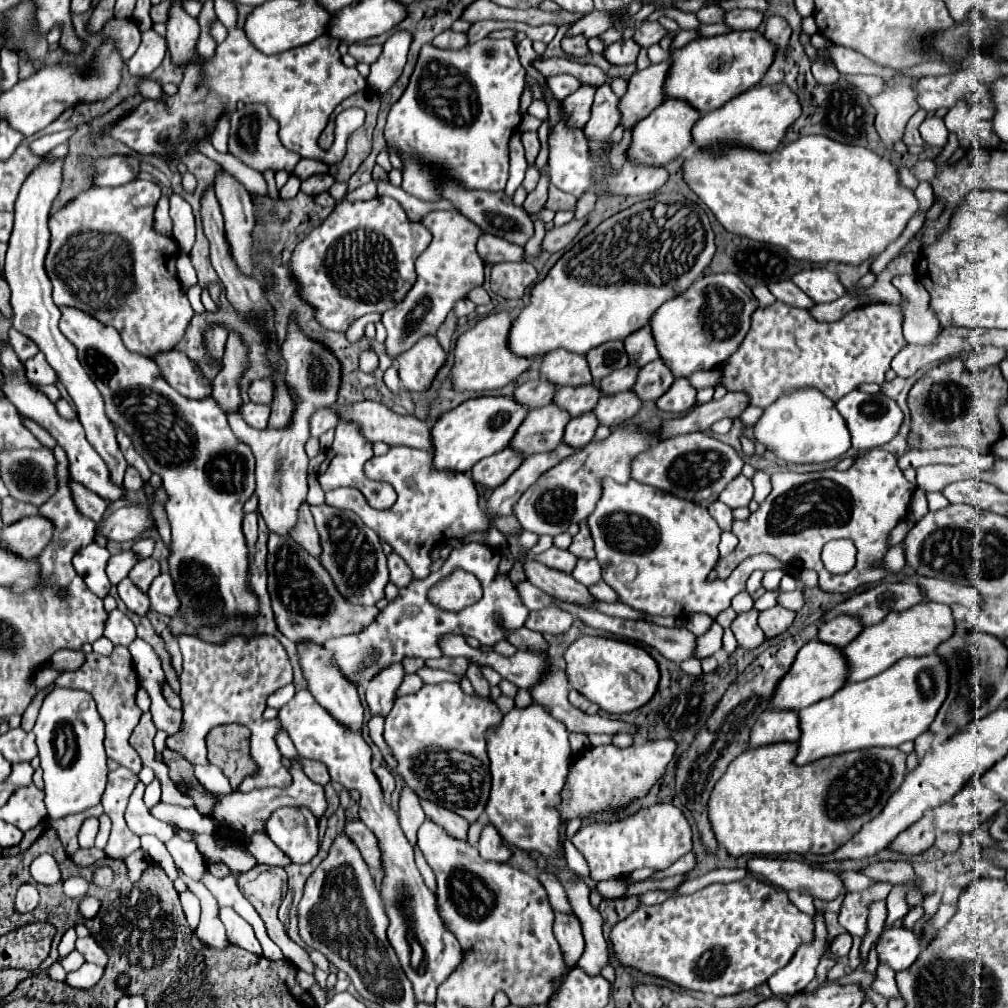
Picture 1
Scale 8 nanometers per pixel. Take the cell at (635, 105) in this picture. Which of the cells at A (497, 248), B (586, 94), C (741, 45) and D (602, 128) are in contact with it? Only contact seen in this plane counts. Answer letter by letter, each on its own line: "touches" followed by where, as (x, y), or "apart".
A: apart
B: apart
C: touches (663, 80)
D: touches (618, 111)

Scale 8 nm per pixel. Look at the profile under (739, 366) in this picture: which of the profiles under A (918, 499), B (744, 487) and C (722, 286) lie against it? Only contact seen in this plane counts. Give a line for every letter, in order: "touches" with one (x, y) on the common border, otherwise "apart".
A: apart
B: apart
C: touches (742, 339)

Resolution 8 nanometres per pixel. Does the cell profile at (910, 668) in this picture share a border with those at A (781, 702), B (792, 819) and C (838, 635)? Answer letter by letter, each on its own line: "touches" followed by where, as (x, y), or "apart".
A: touches (823, 698)
B: touches (837, 754)
C: apart

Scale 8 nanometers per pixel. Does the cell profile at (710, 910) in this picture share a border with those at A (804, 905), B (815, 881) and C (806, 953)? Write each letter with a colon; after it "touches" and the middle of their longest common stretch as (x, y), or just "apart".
A: touches (796, 907)
B: touches (769, 882)
C: touches (797, 950)

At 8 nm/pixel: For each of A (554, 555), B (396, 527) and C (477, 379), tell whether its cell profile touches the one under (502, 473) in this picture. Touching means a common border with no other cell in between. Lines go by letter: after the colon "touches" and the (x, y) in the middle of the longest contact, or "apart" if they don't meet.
A: apart
B: touches (473, 481)
C: apart

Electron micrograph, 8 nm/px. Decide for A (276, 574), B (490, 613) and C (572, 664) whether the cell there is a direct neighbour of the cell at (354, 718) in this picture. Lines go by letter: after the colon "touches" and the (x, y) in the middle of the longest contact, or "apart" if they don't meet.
A: touches (310, 640)
B: touches (339, 666)
C: apart

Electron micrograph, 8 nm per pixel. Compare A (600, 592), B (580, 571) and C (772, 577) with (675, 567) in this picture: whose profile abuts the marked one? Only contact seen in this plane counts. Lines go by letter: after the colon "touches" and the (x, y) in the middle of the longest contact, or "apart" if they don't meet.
A: touches (612, 588)
B: touches (600, 566)
C: touches (774, 569)

